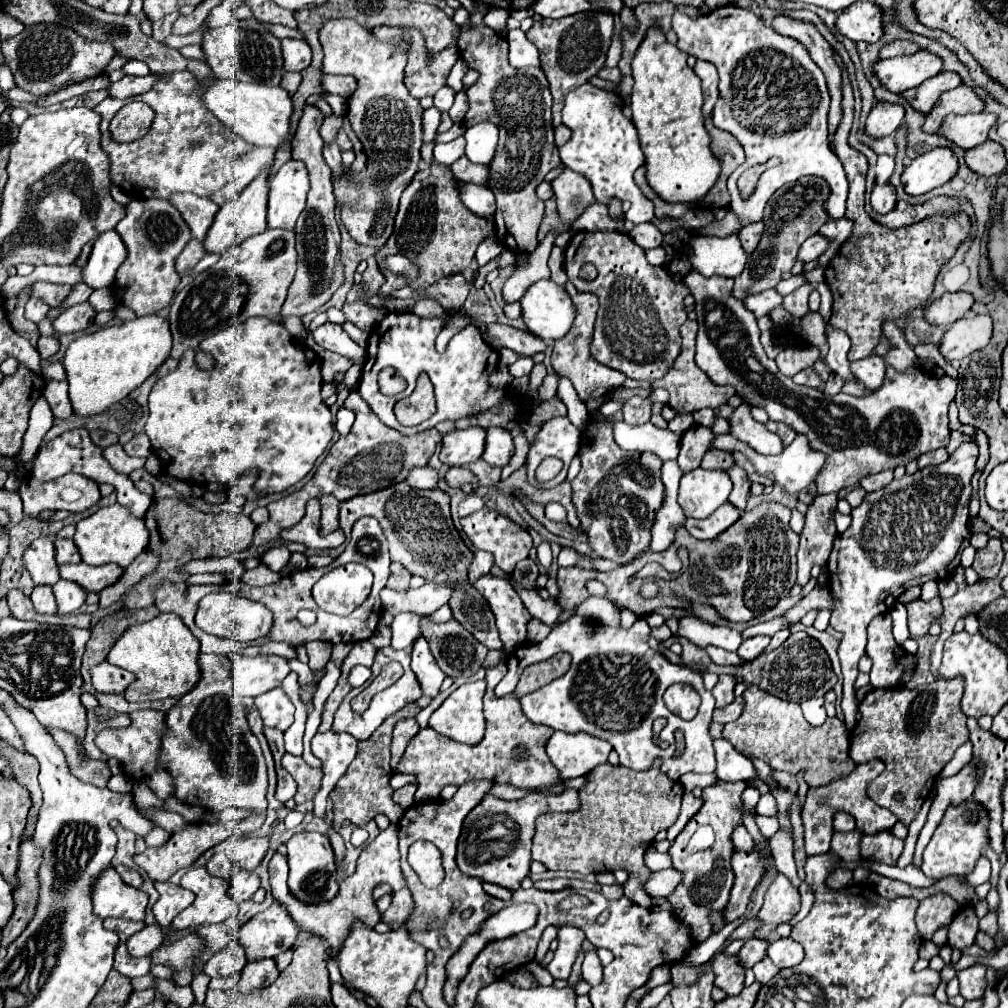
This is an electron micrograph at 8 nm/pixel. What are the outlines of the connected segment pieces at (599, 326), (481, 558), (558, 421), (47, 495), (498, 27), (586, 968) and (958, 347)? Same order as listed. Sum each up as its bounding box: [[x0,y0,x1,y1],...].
[[564,232,686,382],[470,550,494,582],[526,416,580,488],[20,474,100,518],[484,8,508,34],[582,952,602,986],[940,314,992,360]]

